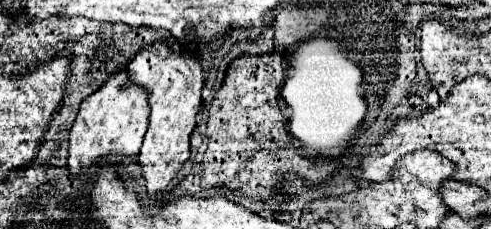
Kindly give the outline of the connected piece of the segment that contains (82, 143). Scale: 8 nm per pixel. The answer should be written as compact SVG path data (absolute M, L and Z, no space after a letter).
M126 71L112 75L96 93L86 97L80 105L78 117L70 129L70 153L68 153L68 171L72 175L82 175L96 159L120 153L124 157L136 157L148 127L148 97L134 85Z

